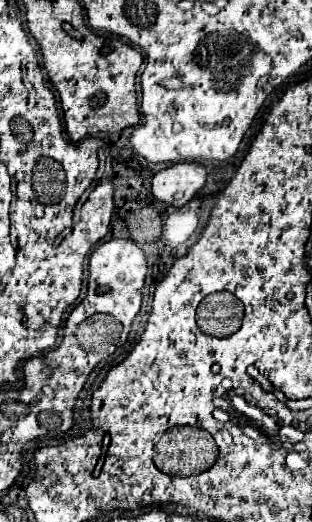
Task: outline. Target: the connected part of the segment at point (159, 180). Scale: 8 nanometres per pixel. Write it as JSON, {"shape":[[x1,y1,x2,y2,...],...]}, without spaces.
{"shape":[[180,162,160,170,152,178,152,194,176,208,182,208,206,182,206,168,198,162]]}

